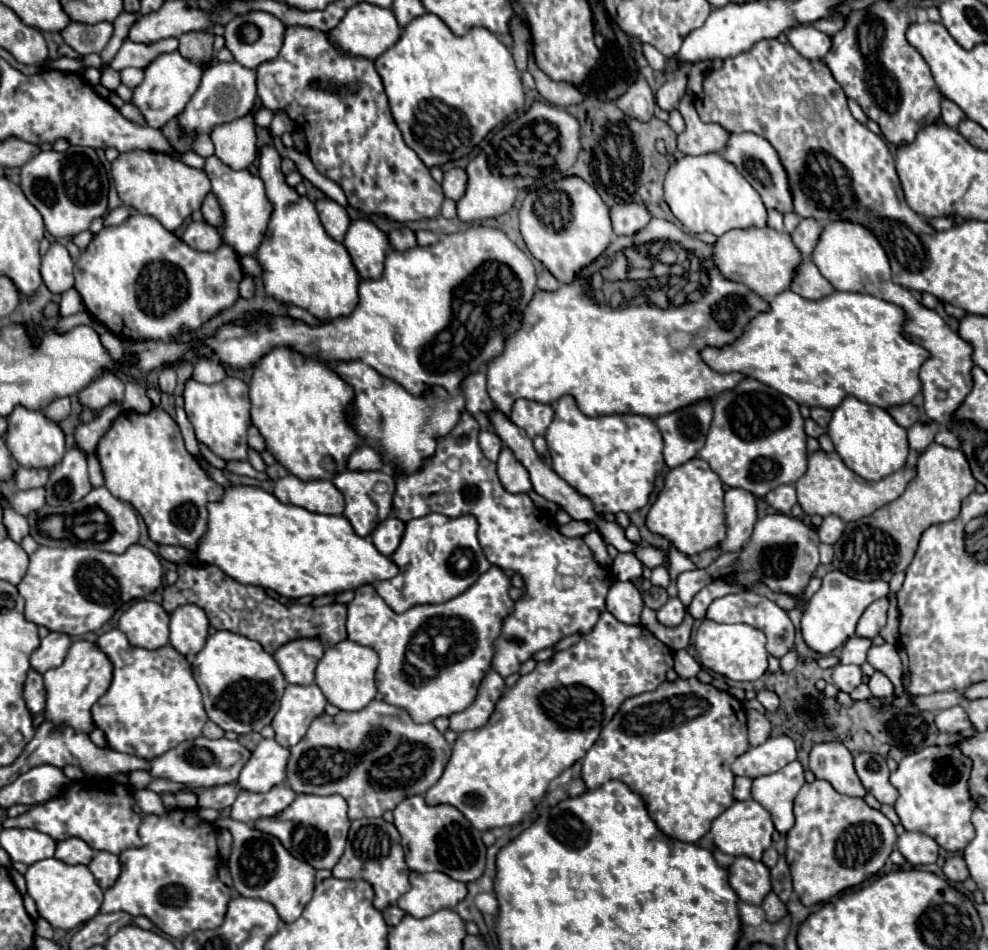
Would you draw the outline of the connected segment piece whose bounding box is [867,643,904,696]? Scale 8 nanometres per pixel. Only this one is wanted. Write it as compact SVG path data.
M885 643L881 647L873 645L869 649L869 653L867 653L867 661L877 671L885 673L891 679L891 683L893 683L895 689L895 696L903 694L903 663L901 663L901 657L899 657L895 645L889 645L889 643Z

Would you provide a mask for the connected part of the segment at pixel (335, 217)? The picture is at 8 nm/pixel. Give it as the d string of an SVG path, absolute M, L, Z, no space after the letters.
M324 197L321 201L315 203L317 207L317 213L319 213L319 219L325 227L325 231L335 239L335 241L343 241L347 229L349 229L349 217L347 217L347 211L337 205L335 201Z

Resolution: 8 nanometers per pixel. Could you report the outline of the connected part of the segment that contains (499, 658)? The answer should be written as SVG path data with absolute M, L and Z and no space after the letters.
M465 409L461 411L461 421L445 435L437 439L437 449L433 457L427 457L417 473L405 475L399 465L393 465L391 471L395 475L397 491L393 499L393 515L399 517L401 521L409 521L415 517L425 517L429 513L441 513L447 517L457 517L457 515L475 515L479 523L479 543L489 559L489 563L503 567L503 569L515 569L521 573L521 577L527 583L525 587L525 597L515 601L515 611L505 619L503 631L495 643L495 657L493 657L493 667L499 675L509 677L521 669L521 665L533 657L533 653L551 647L559 639L567 635L585 635L593 629L597 623L599 615L605 611L605 597L609 593L609 585L613 585L611 571L603 565L599 565L593 557L593 551L585 545L583 539L567 539L559 533L555 521L535 509L533 501L529 495L519 493L507 493L503 485L499 483L495 463L491 463L479 447L479 423L477 419L467 413Z

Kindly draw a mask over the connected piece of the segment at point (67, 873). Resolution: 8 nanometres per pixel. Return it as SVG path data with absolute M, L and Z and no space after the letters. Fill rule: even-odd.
M55 857L33 863L27 873L27 893L33 897L37 911L57 929L73 929L97 915L103 903L103 891L85 865L67 865Z

